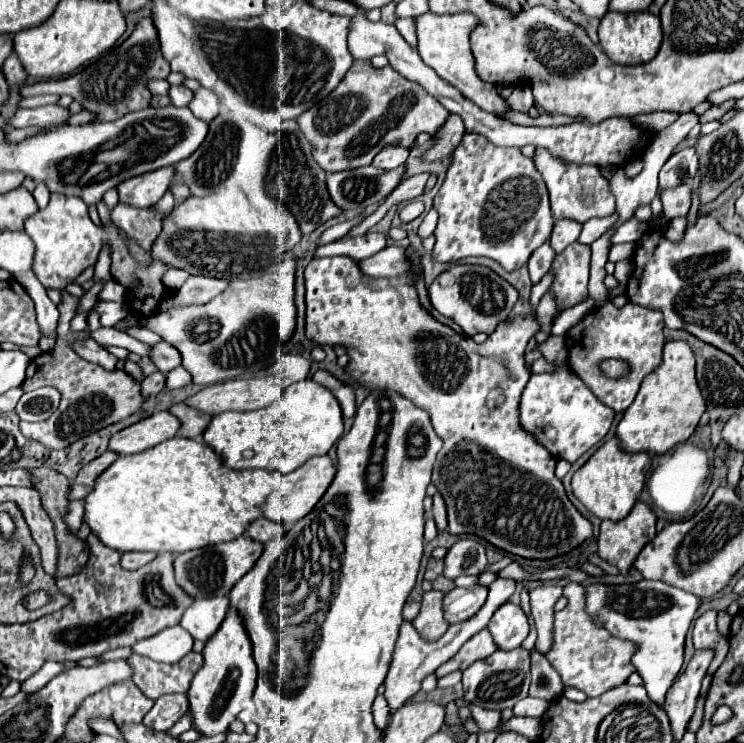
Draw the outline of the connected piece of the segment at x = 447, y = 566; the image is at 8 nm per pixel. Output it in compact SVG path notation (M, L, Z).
M462 538L452 544L444 558L444 576L454 580L462 574L482 574L488 566L486 548L476 538Z

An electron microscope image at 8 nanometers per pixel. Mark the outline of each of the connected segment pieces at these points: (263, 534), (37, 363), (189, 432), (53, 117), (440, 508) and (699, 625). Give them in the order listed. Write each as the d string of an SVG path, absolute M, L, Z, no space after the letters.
M260 516L258 520L254 520L248 530L246 530L246 536L250 536L252 540L258 540L262 544L266 544L268 540L272 540L276 534L282 534L284 528L282 524L276 524L276 522L270 522L268 518Z
M62 290L62 300L58 304L60 320L58 320L56 346L54 346L54 350L44 352L30 362L30 366L26 370L26 380L22 382L22 390L34 390L40 386L54 386L56 390L62 392L60 408L46 422L20 422L20 432L26 438L36 440L50 450L68 448L72 442L132 416L144 402L144 398L140 394L140 384L134 378L130 378L124 370L108 372L98 364L86 362L84 358L80 358L74 352L72 344L76 340L90 338L90 330L74 332L70 328L70 320L76 316L78 304L80 304L80 300L76 296Z
M174 404L170 412L180 420L178 436L182 438L200 438L206 426L210 424L210 416L204 412L198 412L186 404Z
M52 104L52 106L40 106L40 108L22 108L16 112L14 118L10 118L10 126L14 128L24 128L24 126L58 126L64 124L70 118L70 110L60 106L60 104Z
M436 492L434 496L434 506L432 506L432 512L434 512L434 520L436 520L436 526L438 530L444 530L446 528L446 504L442 500L442 496Z
M708 610L704 612L696 622L694 622L694 646L696 648L714 648L716 656L710 664L710 674L714 674L714 670L724 662L726 654L728 654L728 642L724 640L722 634L718 634L716 630L716 610Z

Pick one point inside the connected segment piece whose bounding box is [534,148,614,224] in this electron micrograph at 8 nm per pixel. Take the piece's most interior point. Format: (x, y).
(577, 192)

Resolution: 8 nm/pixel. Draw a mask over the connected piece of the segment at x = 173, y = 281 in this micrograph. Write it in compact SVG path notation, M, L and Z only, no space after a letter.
M168 268L166 272L164 272L164 276L162 276L162 282L166 284L166 288L168 290L176 290L176 288L180 288L184 282L186 282L186 278L188 278L190 274L186 272L186 270L178 270L178 268Z

